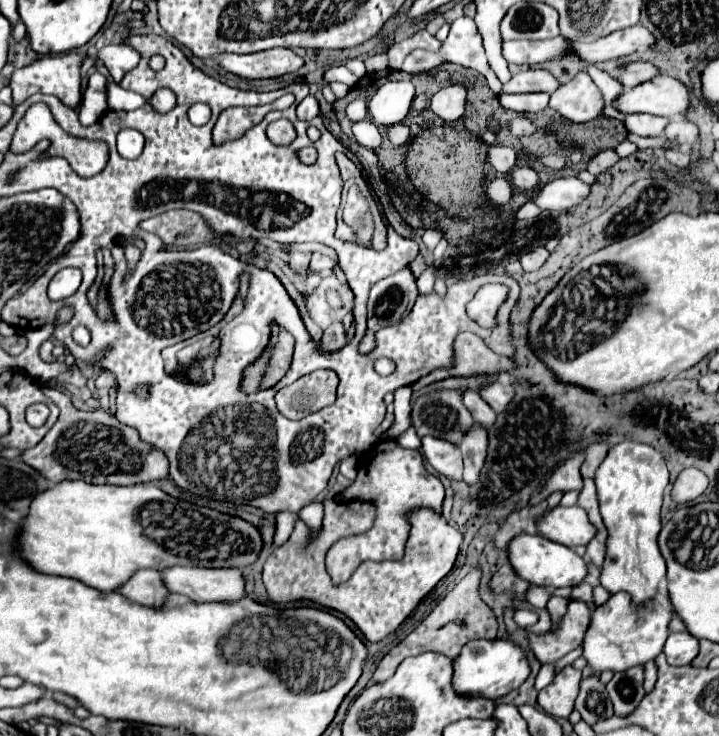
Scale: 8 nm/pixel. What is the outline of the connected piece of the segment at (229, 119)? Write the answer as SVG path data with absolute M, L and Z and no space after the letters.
M252 106L252 108L230 108L224 110L212 130L214 144L224 144L240 138L255 124L260 123L266 112L270 112L270 106Z

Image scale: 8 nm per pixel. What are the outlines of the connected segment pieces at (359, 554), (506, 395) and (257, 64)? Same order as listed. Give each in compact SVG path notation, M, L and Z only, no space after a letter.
M382 438L372 450L366 452L366 456L360 456L356 480L340 494L340 504L350 504L354 500L376 506L374 526L368 532L340 538L336 544L332 544L326 554L326 570L334 584L346 582L366 560L400 560L410 532L408 516L420 506L442 512L444 486L438 476L426 472L420 452L400 448L396 440Z
M500 380L490 382L488 386L482 388L482 398L496 410L496 412L504 412L508 408L508 404L514 398L514 388L512 384L504 384Z
M272 48L254 54L216 54L214 62L240 78L260 80L290 74L302 66L302 58L288 48Z

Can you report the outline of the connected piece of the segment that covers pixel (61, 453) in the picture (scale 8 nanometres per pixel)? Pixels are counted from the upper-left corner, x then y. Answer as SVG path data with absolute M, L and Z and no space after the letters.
M44 388L44 394L60 408L60 416L38 446L24 450L20 458L38 470L50 484L62 480L84 480L88 484L130 486L168 476L166 456L152 446L142 444L138 434L128 426L122 426L112 414L100 410L80 412L72 406L70 396L56 388Z

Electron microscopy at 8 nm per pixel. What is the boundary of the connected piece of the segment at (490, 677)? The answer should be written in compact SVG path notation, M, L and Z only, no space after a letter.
M472 640L454 658L452 668L452 688L458 690L458 694L482 696L490 700L506 696L510 690L518 688L530 674L530 666L524 658L524 652L508 640Z

